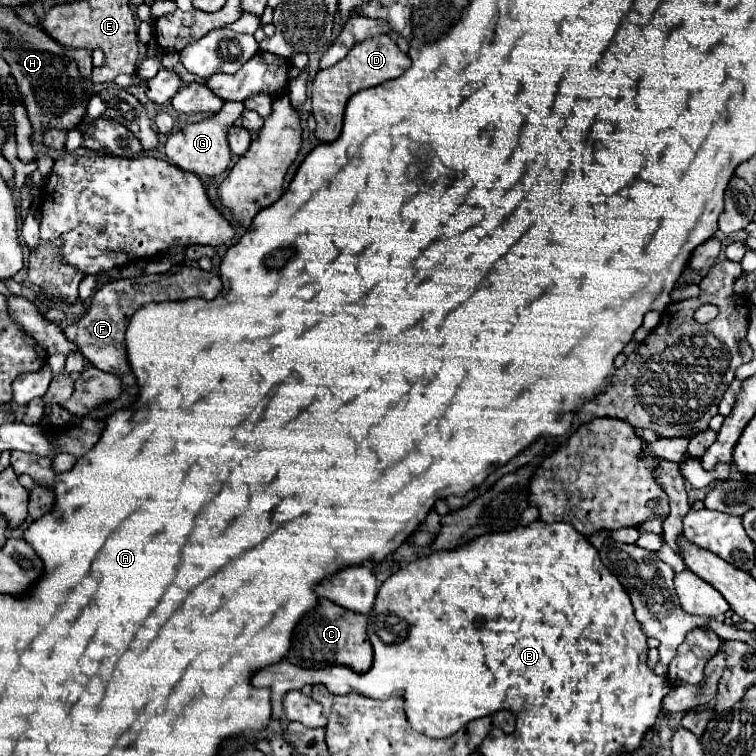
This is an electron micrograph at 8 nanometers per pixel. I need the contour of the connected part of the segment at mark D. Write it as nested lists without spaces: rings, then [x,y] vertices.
[[[377,35],[377,37],[361,41],[337,65],[333,65],[329,69],[321,69],[315,75],[313,95],[311,95],[313,117],[317,121],[315,137],[325,143],[335,141],[341,133],[341,127],[343,127],[343,113],[345,113],[345,105],[347,105],[349,97],[361,89],[369,89],[369,87],[375,87],[383,81],[403,75],[409,69],[409,65],[411,65],[411,59],[397,47],[397,43],[389,35]]]

